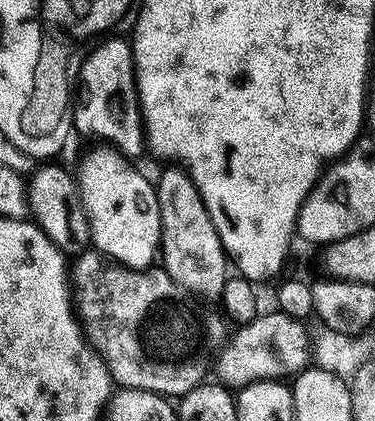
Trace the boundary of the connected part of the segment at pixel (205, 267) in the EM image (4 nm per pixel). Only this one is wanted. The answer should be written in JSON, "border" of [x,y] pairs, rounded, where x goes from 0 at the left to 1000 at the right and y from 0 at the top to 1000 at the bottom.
{"border":[[[448,397],[429,416],[427,430],[413,432],[413,442],[416,470],[427,485],[421,601],[432,613],[432,637],[493,698],[515,708],[595,708],[597,675],[613,656],[613,620],[600,603],[592,568],[549,501],[549,482],[539,482],[528,444],[517,444],[499,409],[480,397]]]}

